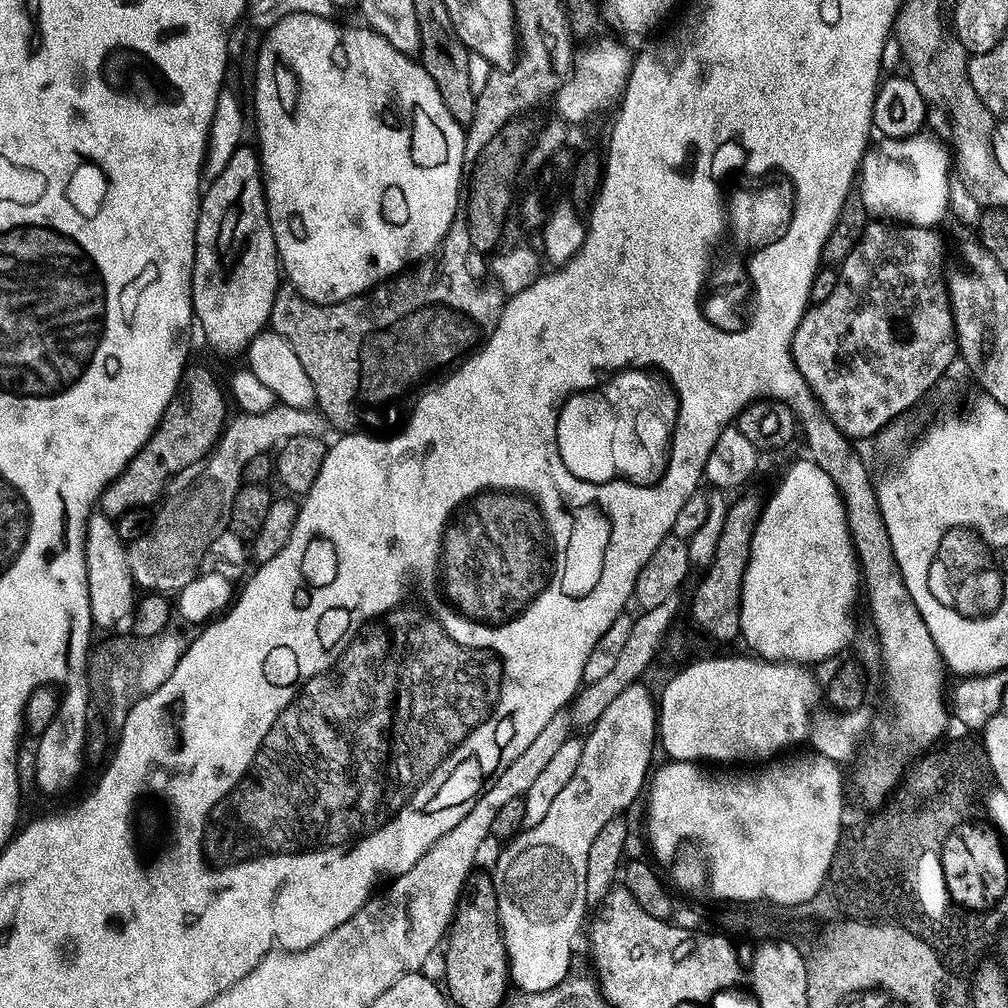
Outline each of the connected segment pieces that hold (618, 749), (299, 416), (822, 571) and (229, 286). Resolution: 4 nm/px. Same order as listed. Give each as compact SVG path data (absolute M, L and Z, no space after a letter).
M637 682L626 686L626 690L606 706L606 714L591 725L587 733L589 736L584 740L578 770L559 791L542 822L533 828L524 828L501 847L504 849L496 860L494 871L500 925L508 947L510 980L515 987L517 984L521 988L521 993L548 991L570 975L572 943L579 932L581 935L584 911L590 908L586 898L586 854L590 854L590 846L598 830L621 815L625 811L623 808L630 807L639 798L640 791L645 791L653 767L652 747L656 748L658 744L658 704L654 698L652 701L651 694L642 685Z
M280 404L271 407L268 412L260 414L240 414L227 421L226 427L220 434L220 441L208 453L207 460L199 465L197 476L189 475L189 480L181 479L180 485L169 487L166 495L159 501L155 509L156 517L143 529L141 536L127 545L128 565L132 571L132 579L141 589L149 593L176 594L180 589L190 583L201 571L200 563L206 554L206 546L218 538L218 534L229 531L230 510L234 506L234 498L242 487L246 462L258 456L271 453L273 449L284 441L295 436L320 436L326 421L319 411L312 408L294 409L288 405Z
M811 458L800 460L792 464L784 472L780 485L772 492L769 500L763 501L760 509L760 521L754 530L754 538L750 542L750 562L746 566L746 574L740 582L740 636L749 644L751 651L757 657L766 660L787 660L789 662L812 662L808 660L824 660L835 652L840 652L844 647L851 645L858 631L858 624L852 621L852 607L856 604L856 591L862 588L862 571L858 563L856 545L853 533L848 533L848 516L842 493L822 466L818 466Z
M241 146L234 150L234 155L230 157L230 162L226 162L226 170L222 170L222 174L218 174L218 178L211 180L207 187L203 189L200 198L200 217L196 223L196 253L194 254L194 266L192 267L192 311L195 323L198 325L198 328L200 324L205 338L208 339L209 346L218 355L236 356L239 352L241 355L253 338L269 327L272 319L274 298L280 293L281 287L282 269L280 267L280 258L276 255L276 243L274 242L274 234L272 233L270 218L268 217L268 203L264 201L264 177L260 171L260 158L255 147L247 148L247 146Z

